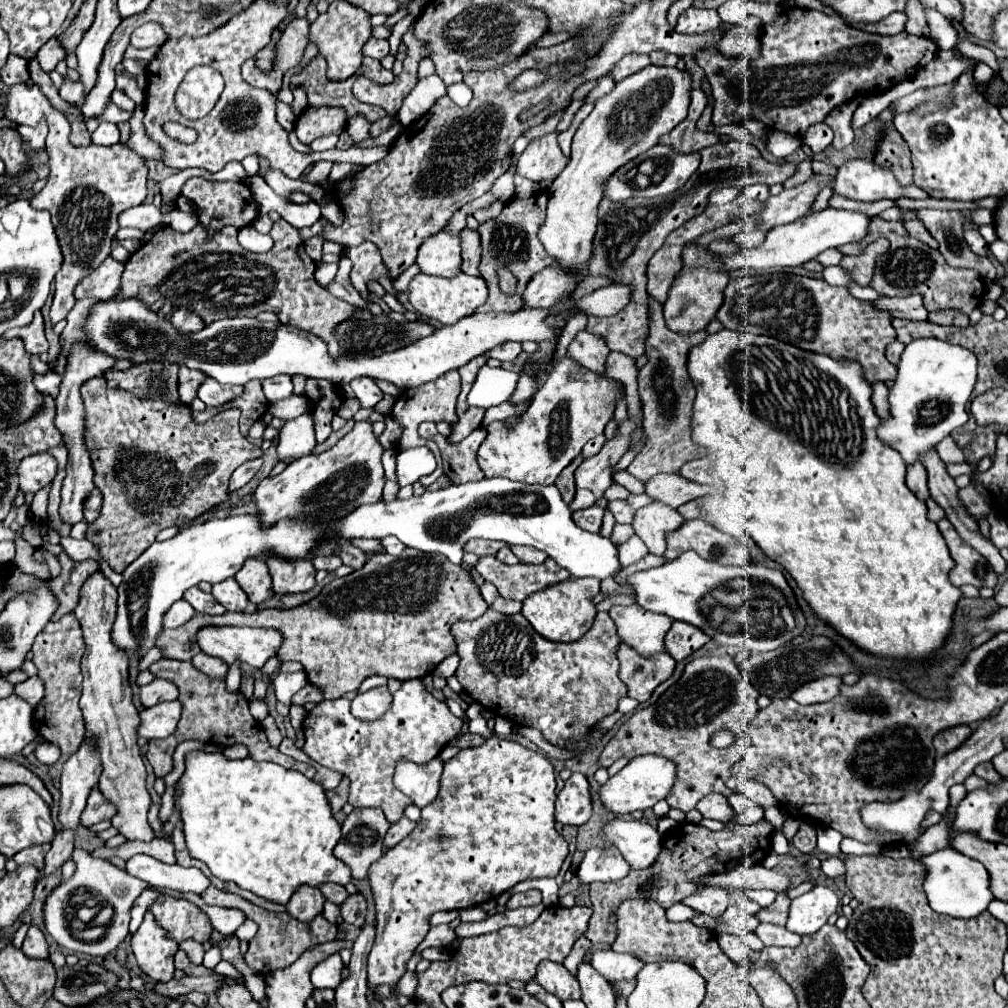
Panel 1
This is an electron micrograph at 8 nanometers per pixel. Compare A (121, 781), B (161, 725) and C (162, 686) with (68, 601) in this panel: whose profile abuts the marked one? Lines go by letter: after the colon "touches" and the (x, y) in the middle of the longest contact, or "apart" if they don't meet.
A: touches (80, 589)
B: apart
C: apart

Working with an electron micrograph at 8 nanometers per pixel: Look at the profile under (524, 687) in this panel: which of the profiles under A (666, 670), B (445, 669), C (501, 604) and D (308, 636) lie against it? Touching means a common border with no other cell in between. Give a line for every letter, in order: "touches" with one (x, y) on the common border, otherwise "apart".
A: touches (618, 669)
B: touches (459, 661)
C: touches (503, 613)
D: touches (462, 620)

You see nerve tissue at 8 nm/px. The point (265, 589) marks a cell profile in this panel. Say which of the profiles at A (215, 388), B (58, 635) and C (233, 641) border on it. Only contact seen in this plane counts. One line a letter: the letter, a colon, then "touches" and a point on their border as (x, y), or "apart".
A: apart
B: apart
C: apart

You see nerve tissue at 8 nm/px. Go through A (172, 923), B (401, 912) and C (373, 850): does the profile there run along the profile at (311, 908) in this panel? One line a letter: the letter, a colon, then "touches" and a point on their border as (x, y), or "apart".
A: apart
B: apart
C: apart

